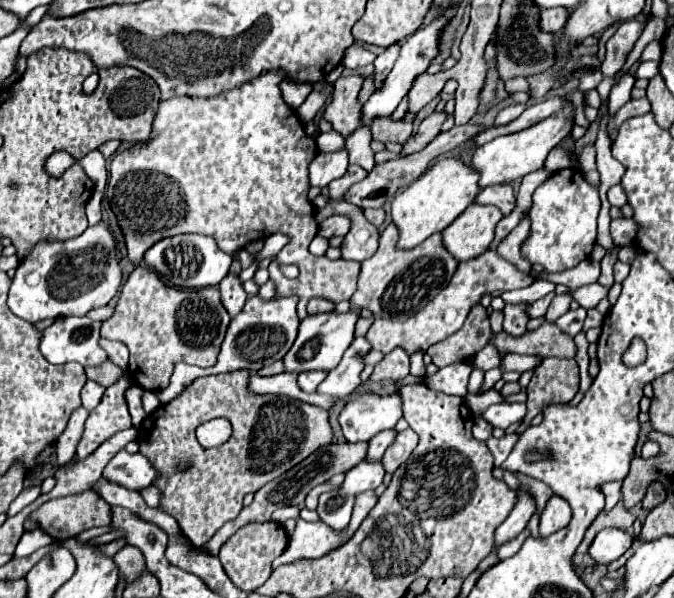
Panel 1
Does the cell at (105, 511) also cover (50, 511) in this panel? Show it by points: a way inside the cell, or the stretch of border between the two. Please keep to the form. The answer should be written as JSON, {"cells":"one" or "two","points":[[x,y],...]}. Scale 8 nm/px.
{"cells":"one","points":[[104,512]]}

